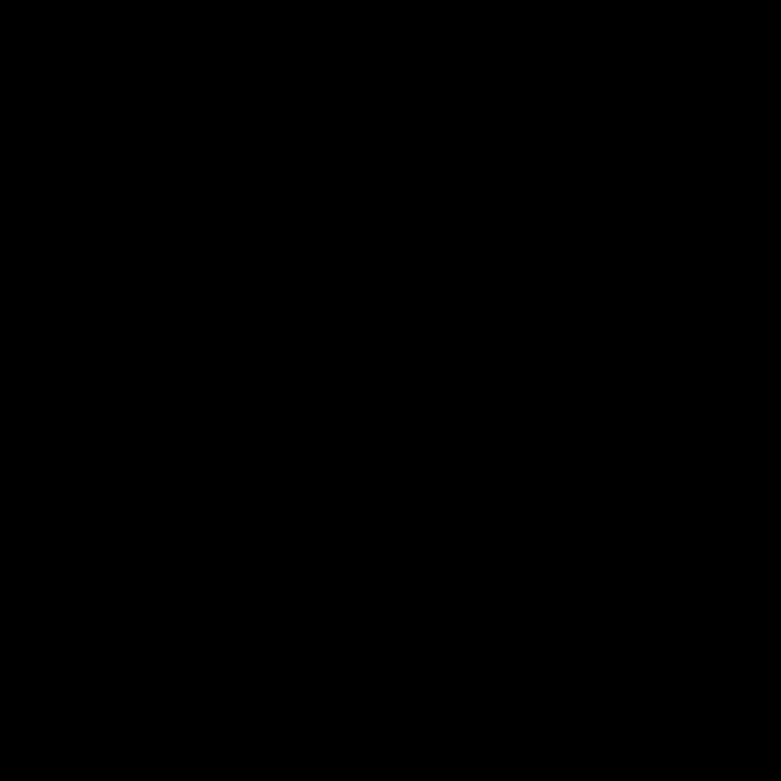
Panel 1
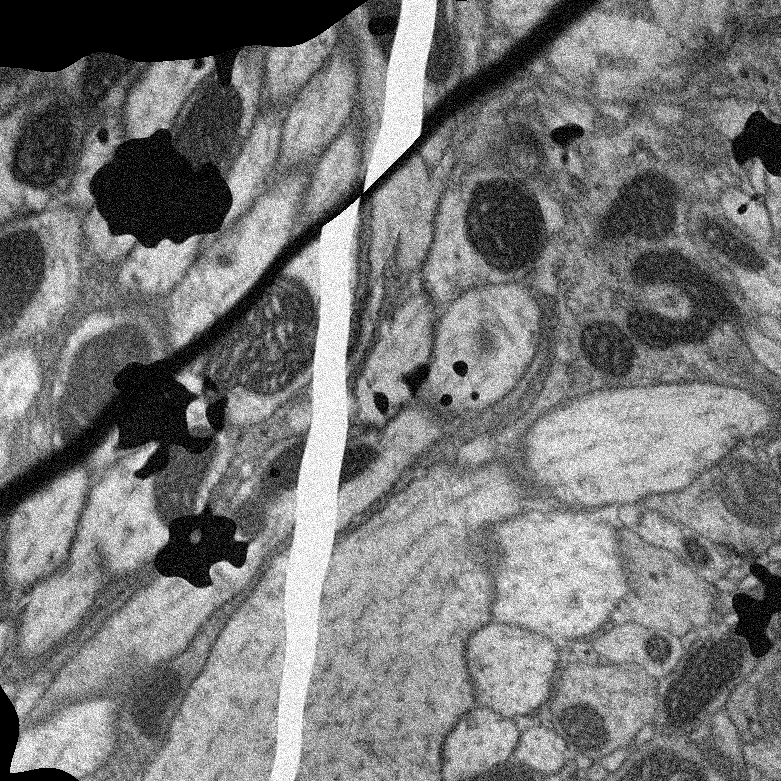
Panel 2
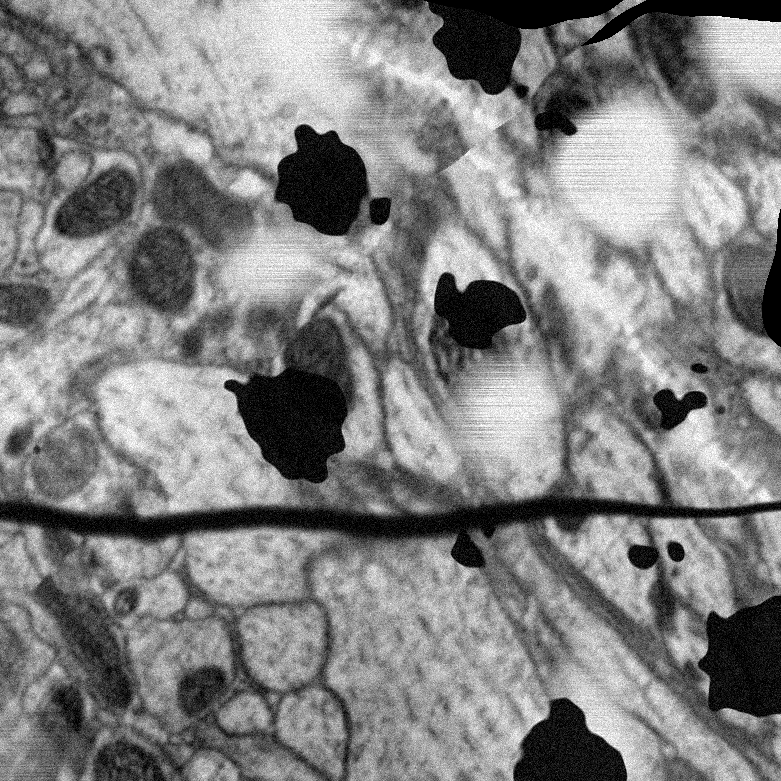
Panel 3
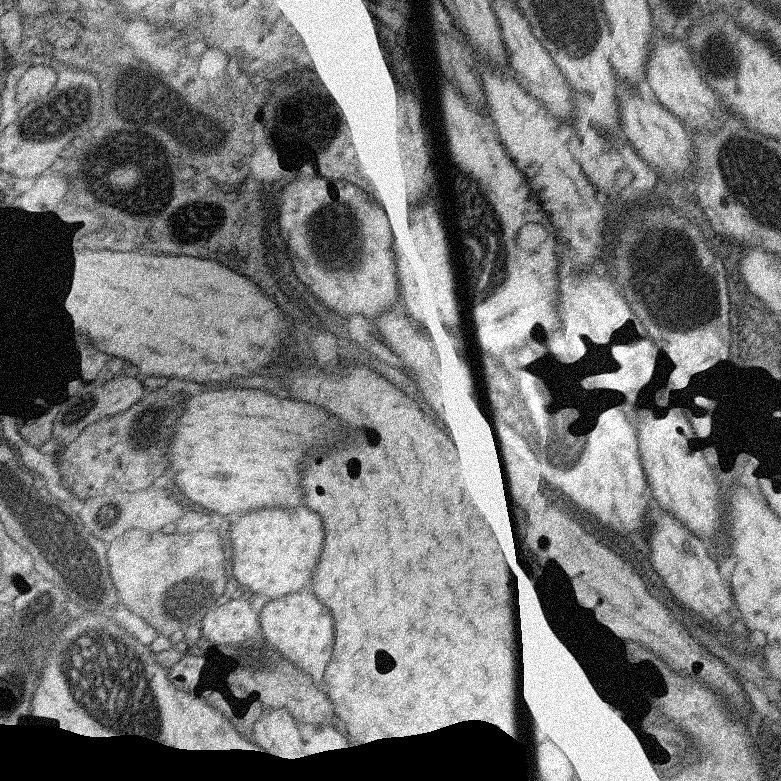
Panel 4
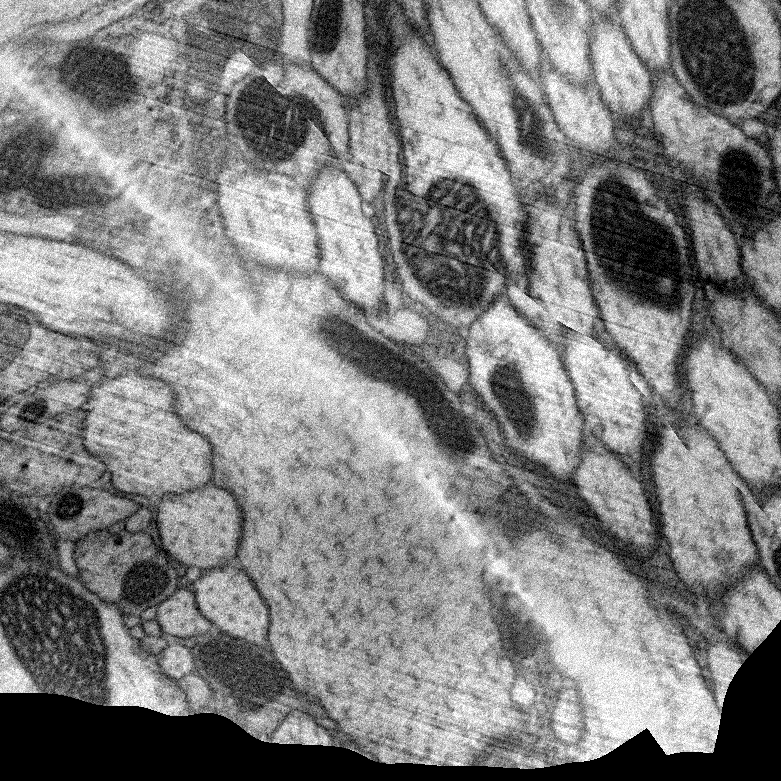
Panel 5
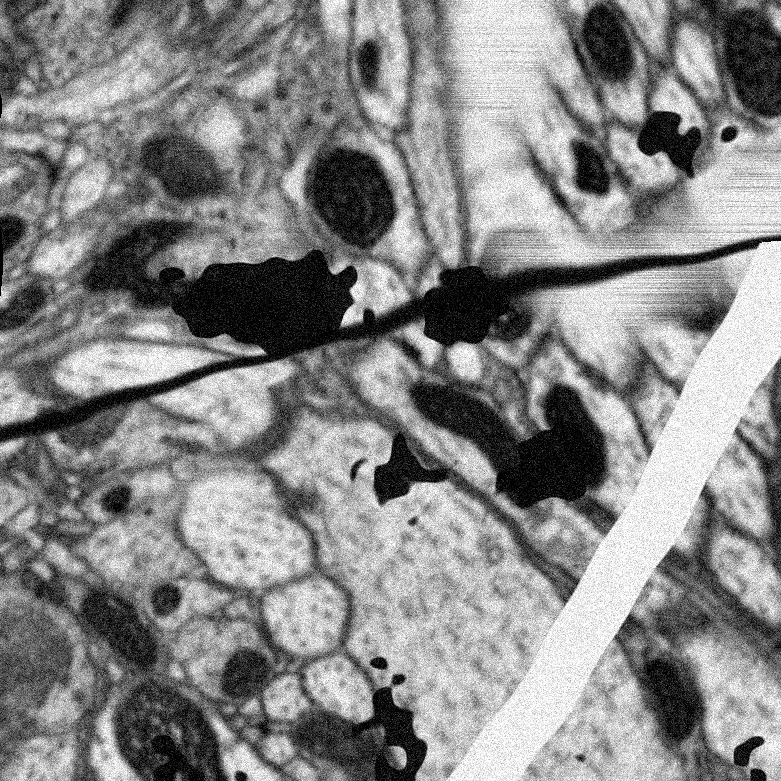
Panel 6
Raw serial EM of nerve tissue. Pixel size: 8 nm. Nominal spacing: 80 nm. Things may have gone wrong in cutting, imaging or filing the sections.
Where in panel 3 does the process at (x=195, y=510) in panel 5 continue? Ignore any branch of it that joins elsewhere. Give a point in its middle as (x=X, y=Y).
(x=281, y=647)

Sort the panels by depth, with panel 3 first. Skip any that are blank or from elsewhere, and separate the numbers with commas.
3, 4, 2, 6, 5

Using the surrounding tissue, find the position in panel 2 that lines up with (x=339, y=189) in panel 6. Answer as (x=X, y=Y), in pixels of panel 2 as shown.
(x=515, y=213)

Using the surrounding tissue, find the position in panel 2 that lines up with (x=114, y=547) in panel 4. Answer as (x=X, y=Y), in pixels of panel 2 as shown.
(x=650, y=679)

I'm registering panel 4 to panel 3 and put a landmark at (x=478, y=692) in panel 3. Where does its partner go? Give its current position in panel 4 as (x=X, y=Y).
(x=470, y=608)

